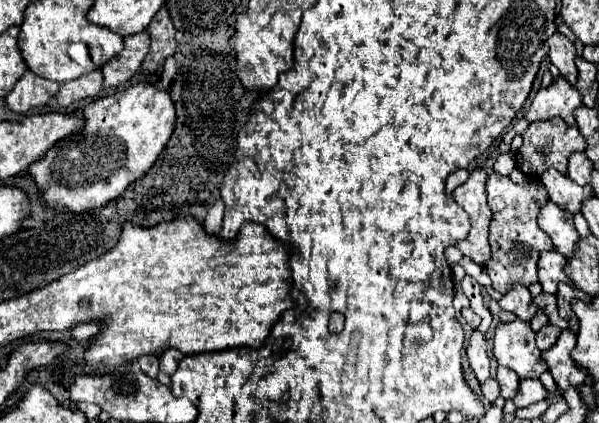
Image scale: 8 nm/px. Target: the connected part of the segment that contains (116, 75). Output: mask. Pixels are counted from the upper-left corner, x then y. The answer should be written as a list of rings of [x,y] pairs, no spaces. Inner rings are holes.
[[[138,32],[124,38],[124,50],[102,66],[106,86],[120,86],[128,82],[142,66],[142,60],[150,48],[150,34]]]

